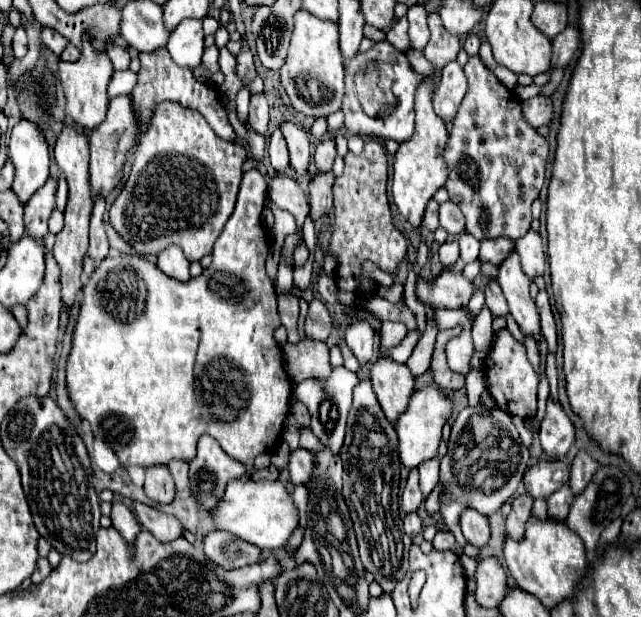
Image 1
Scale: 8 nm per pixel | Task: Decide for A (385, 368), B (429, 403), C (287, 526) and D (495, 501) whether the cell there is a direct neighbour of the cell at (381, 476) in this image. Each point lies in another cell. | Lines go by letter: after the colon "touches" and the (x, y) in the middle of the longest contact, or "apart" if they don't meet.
A: touches (379, 404)
B: touches (397, 444)
C: apart
D: apart

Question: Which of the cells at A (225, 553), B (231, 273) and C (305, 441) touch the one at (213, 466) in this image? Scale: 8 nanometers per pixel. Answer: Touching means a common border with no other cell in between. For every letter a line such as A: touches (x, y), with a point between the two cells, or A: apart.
A: apart
B: touches (221, 448)
C: apart

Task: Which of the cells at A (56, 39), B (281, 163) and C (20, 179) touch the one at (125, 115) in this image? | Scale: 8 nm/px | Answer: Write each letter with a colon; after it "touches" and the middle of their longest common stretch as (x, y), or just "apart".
A: apart
B: apart
C: apart

